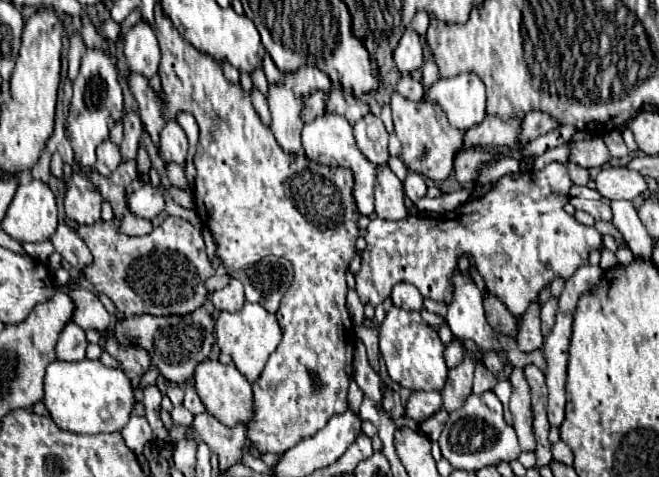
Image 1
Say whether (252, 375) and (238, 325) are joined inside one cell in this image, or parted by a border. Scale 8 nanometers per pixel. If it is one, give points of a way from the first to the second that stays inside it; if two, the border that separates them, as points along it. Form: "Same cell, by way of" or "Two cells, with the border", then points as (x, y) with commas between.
Same cell, by way of (244, 343)

